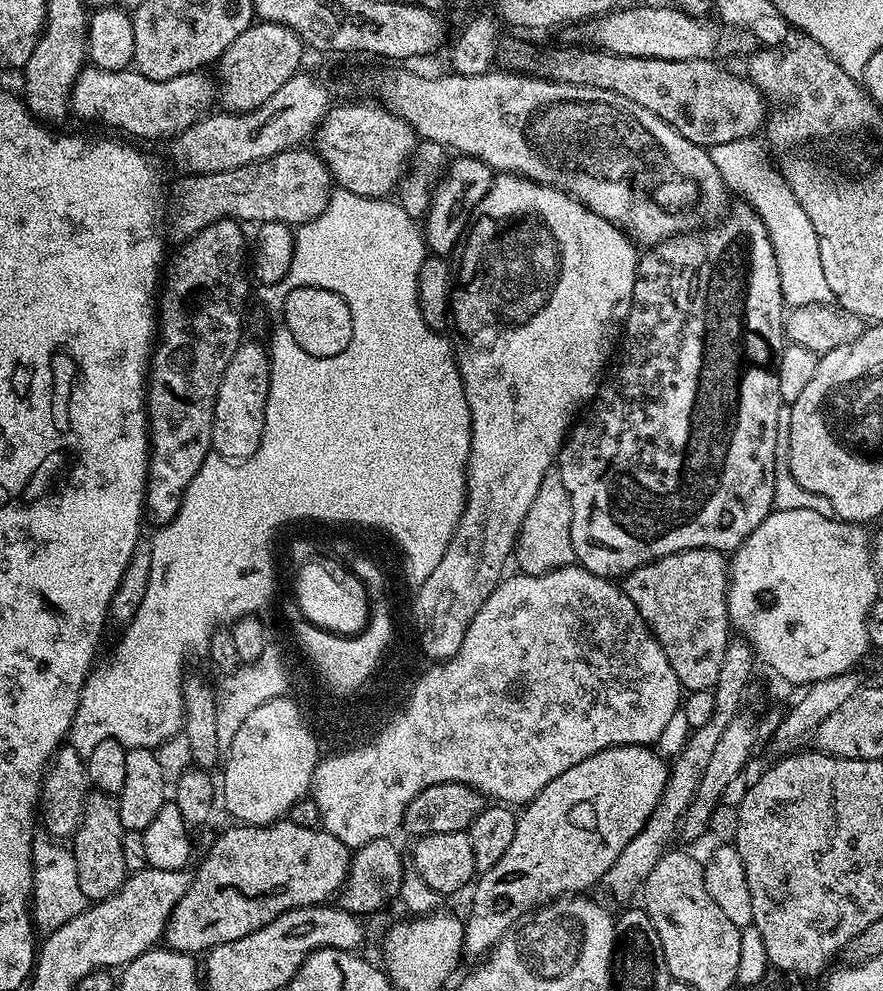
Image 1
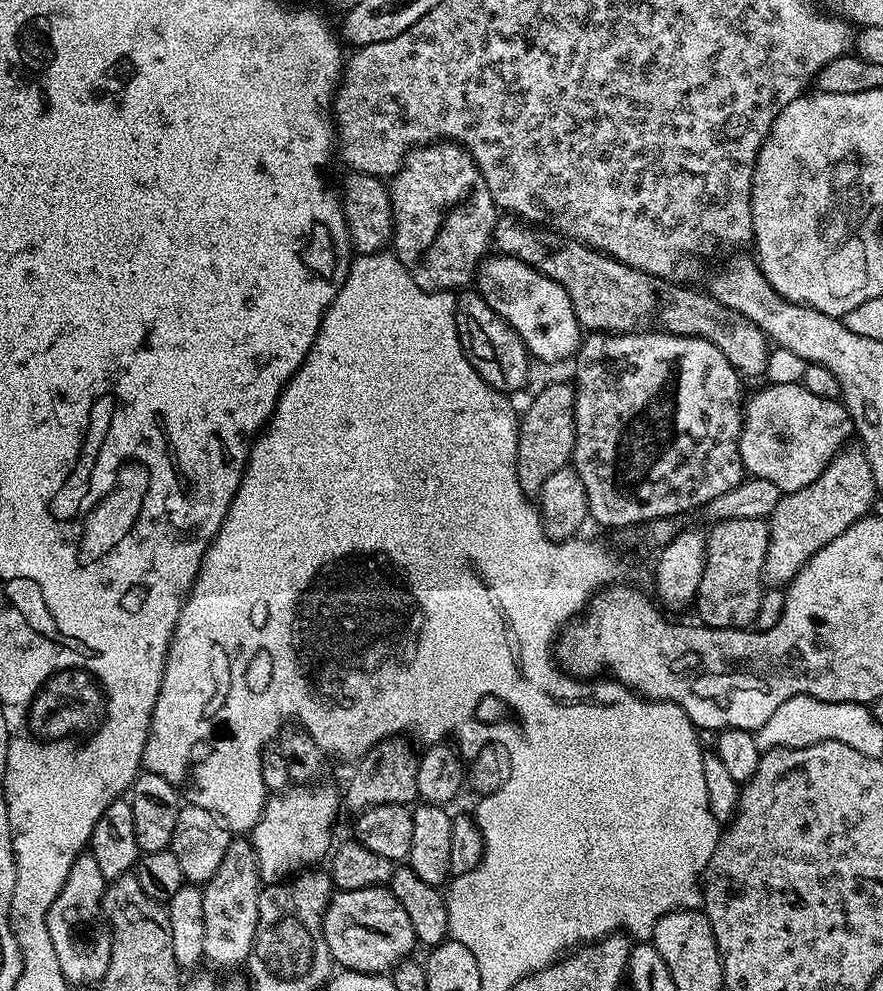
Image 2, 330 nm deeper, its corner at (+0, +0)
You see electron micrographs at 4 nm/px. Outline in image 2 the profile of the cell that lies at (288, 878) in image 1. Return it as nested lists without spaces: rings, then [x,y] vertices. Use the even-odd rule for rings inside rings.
[[[388,886],[333,891],[332,901],[324,912],[324,937],[333,961],[341,969],[350,972],[391,973],[400,961],[413,955],[412,947],[417,947],[418,944],[414,926],[410,926],[410,918],[406,918],[406,910],[402,910],[402,902],[394,898],[391,887]]]

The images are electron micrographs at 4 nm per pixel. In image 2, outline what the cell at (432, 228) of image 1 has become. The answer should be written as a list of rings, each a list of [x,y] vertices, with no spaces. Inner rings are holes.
[[[492,254],[481,263],[474,277],[475,291],[522,338],[529,353],[544,364],[571,361],[580,350],[582,329],[576,321],[570,294],[519,256]]]

